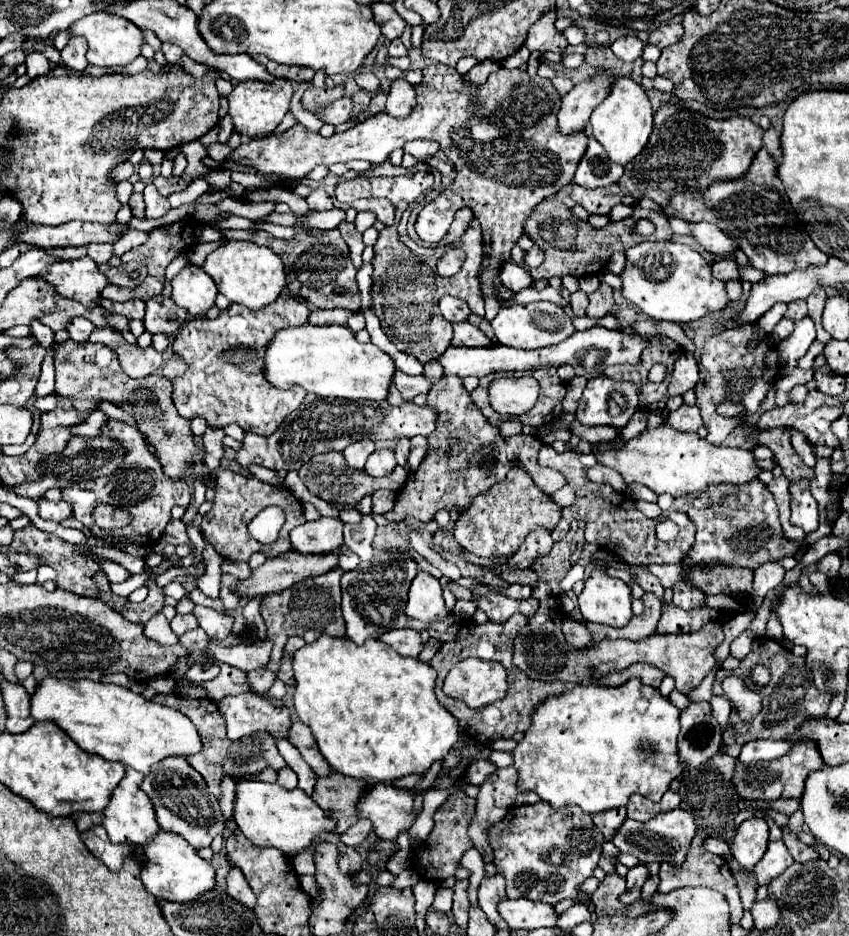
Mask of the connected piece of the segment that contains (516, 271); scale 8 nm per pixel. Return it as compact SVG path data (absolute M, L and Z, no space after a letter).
M504 262L502 270L500 270L500 280L506 288L510 288L514 292L520 292L522 288L528 288L534 278L530 276L530 272L522 264Z

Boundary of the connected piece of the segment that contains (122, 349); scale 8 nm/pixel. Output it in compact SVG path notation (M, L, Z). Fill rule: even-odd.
M96 328L90 338L90 342L100 342L104 346L110 346L122 368L126 368L130 378L144 378L148 374L154 374L162 366L162 354L154 350L154 346L140 348L136 344L128 344L122 334L118 334L112 328Z

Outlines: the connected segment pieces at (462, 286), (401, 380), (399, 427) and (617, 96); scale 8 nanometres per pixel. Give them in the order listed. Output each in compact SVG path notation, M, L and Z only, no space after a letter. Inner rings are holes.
M474 220L462 234L458 242L454 242L454 248L462 248L468 252L462 268L458 274L452 278L442 278L436 274L436 258L430 258L430 266L424 266L422 262L414 256L414 252L404 246L398 240L398 224L384 228L378 234L378 240L374 244L374 274L372 274L372 302L374 310L380 318L380 326L384 334L390 338L392 344L396 344L402 352L418 358L420 362L426 362L430 358L438 358L446 350L446 330L440 330L440 310L438 310L438 300L444 294L458 294L462 296L473 314L484 316L484 298L480 294L480 278L476 280L476 274L480 274L480 258L482 256L482 242L480 242L480 224Z
M396 370L396 374L394 374L394 386L400 390L400 394L406 400L412 400L418 394L428 394L432 382L426 376L422 376L422 374L420 376L408 376L408 374Z
M308 394L304 404L290 416L286 416L284 424L276 430L276 434L270 434L268 438L246 432L242 450L236 454L236 462L242 468L248 468L246 464L262 464L272 470L298 470L308 458L314 454L324 454L332 450L344 450L348 444L358 442L358 440L394 440L394 438L412 438L412 436L428 436L436 428L436 412L430 410L428 406L416 406L414 402L404 402L400 406L390 406L388 402L364 402L360 406L358 402L348 402L348 400L328 400L328 398L316 398L316 394Z
M616 76L608 98L590 116L590 128L592 136L604 146L612 162L620 166L632 162L632 158L644 150L648 136L652 132L652 108L644 88L636 84L632 78Z

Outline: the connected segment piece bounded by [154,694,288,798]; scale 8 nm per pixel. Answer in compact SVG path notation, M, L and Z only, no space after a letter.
M156 694L154 696L154 702L162 704L162 706L170 706L170 708L176 708L186 714L194 726L198 728L200 732L200 738L204 742L204 750L200 750L200 754L194 754L188 758L188 762L194 766L194 770L198 770L210 792L220 798L222 792L220 792L220 782L224 778L224 774L228 774L230 778L234 780L240 780L240 778L246 778L246 776L252 776L252 774L258 774L262 772L264 768L272 768L272 770L280 770L280 768L286 768L286 760L280 756L276 744L274 744L274 738L268 734L268 732L254 732L250 734L248 738L240 738L236 742L232 742L228 736L226 736L226 726L224 726L224 716L220 714L218 710L218 704L214 700L208 700L208 698L202 698L202 700L186 700L186 698L176 698L172 694Z

